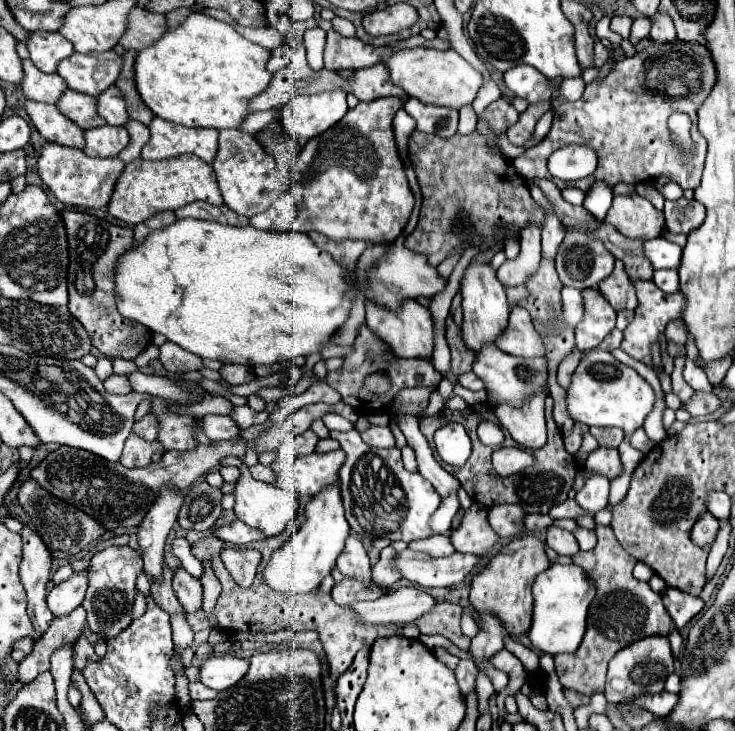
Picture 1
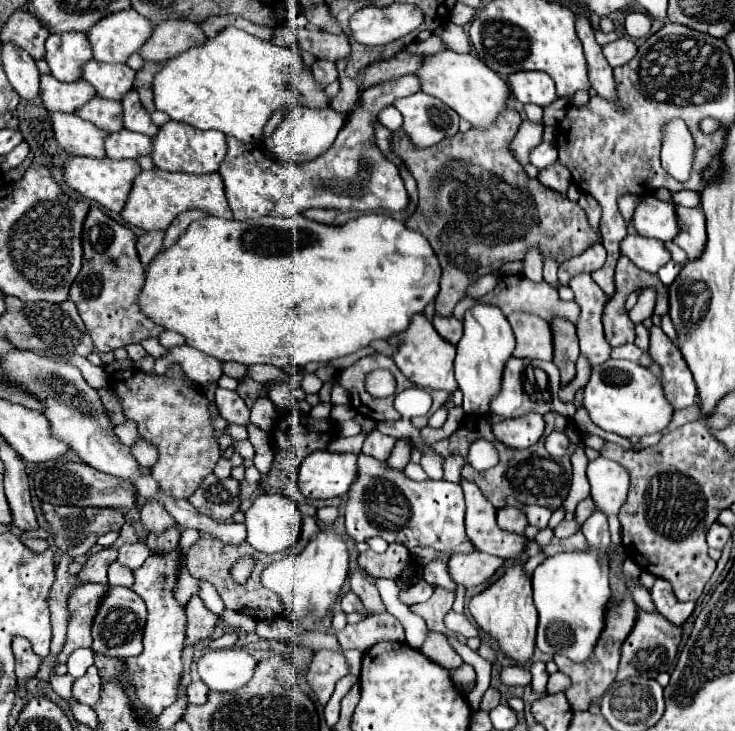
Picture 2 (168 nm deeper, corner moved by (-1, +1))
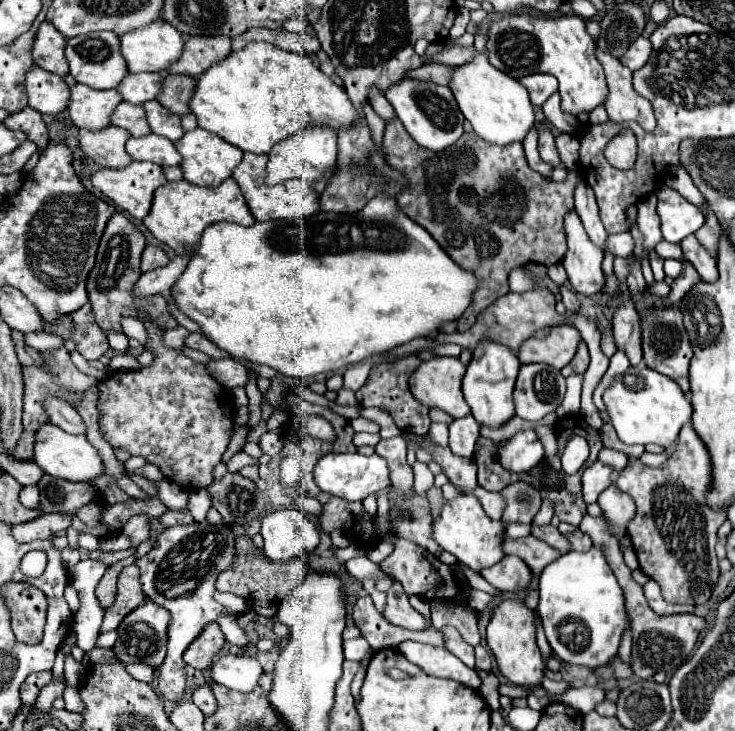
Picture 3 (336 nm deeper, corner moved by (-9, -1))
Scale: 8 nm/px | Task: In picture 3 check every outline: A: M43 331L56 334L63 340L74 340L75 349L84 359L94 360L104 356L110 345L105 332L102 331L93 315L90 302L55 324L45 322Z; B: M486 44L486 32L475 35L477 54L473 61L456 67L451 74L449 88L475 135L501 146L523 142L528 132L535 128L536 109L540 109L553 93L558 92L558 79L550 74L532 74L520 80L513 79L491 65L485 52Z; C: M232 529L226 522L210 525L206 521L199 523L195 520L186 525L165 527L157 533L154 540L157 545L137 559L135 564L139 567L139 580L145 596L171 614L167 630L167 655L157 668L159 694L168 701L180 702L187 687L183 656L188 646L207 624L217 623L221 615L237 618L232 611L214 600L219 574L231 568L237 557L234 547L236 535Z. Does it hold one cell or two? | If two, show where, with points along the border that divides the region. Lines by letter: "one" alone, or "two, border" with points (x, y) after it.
A: one
B: two, border (519, 80), (526, 89), (531, 105), (535, 109)
C: one

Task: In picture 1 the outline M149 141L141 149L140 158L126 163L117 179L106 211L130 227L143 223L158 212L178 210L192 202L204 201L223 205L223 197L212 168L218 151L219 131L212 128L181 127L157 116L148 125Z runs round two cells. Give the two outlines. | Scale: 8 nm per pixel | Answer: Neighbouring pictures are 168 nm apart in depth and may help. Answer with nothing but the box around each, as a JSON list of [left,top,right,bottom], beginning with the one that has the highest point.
[[140,116,219,164],[106,155,223,227]]

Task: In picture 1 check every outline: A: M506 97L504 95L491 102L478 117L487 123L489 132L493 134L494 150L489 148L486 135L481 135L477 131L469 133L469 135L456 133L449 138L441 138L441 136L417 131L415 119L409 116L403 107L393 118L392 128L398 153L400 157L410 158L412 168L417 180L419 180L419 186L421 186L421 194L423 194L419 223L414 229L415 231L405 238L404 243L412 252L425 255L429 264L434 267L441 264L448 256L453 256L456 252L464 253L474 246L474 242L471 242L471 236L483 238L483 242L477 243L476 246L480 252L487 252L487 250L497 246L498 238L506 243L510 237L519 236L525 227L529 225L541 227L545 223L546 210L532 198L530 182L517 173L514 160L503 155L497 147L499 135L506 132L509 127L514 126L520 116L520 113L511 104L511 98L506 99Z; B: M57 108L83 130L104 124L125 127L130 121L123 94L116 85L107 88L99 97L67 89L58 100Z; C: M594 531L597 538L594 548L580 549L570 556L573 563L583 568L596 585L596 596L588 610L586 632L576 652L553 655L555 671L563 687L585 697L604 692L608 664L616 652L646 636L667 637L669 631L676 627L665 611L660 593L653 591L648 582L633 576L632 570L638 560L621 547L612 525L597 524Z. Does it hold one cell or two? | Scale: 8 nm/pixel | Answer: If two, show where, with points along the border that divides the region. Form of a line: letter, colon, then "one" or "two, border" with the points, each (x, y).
A: two, border (415, 130), (410, 134), (407, 141), (408, 156)
B: two, border (96, 97), (97, 112), (106, 123)
C: one

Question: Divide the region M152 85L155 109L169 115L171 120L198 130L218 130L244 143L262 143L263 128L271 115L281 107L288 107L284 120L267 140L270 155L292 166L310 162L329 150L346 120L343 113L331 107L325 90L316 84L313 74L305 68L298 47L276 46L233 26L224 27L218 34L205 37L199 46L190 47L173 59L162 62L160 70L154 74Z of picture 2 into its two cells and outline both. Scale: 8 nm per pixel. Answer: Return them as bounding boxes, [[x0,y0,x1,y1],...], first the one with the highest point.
[[152,26,330,144],[268,105,345,166]]

